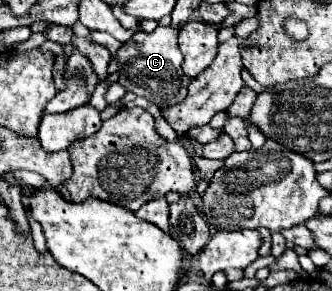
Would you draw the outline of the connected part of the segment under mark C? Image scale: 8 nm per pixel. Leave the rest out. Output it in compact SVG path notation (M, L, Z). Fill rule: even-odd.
M157 26L153 32L135 32L129 42L117 52L119 60L119 82L125 90L135 92L135 96L145 96L149 102L165 108L179 104L185 98L185 90L191 84L191 78L181 72L183 54L177 46L177 28Z

